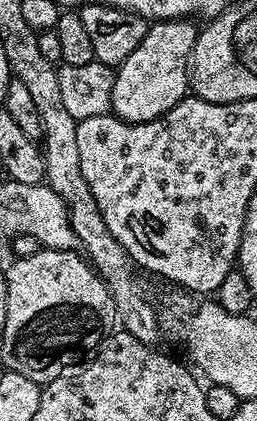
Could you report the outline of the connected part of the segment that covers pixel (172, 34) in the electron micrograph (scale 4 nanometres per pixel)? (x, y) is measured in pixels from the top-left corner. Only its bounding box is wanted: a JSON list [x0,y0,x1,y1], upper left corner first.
[111,19,196,123]

